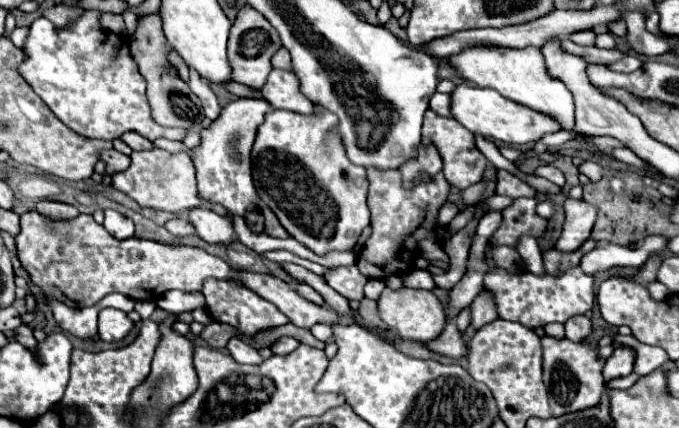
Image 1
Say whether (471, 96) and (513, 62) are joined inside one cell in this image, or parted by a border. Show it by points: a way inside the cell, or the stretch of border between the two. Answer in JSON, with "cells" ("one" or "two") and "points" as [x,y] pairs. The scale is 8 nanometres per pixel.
{"cells":"two","points":[[463,81],[477,87],[493,88],[500,92],[502,96],[511,98],[514,102],[519,102],[521,105],[540,111]]}

